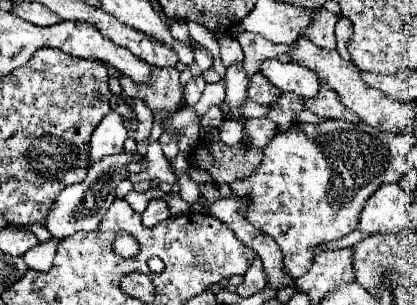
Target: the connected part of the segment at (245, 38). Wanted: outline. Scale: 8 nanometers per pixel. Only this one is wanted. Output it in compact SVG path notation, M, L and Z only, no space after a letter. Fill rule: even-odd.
M228 32L228 36L236 38L244 50L244 58L246 58L246 74L252 76L258 72L258 66L264 58L276 58L278 54L288 53L293 49L293 45L272 44L266 42L262 36L252 34L252 32L242 32L242 34L232 34Z

